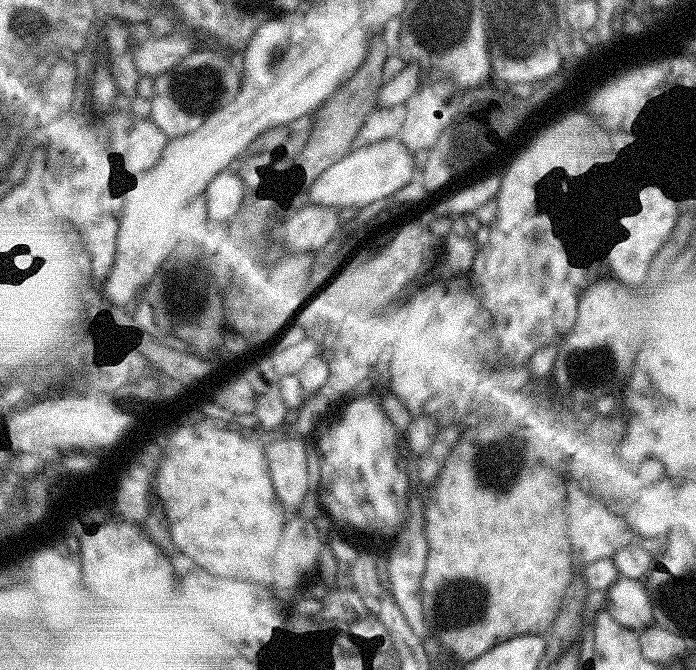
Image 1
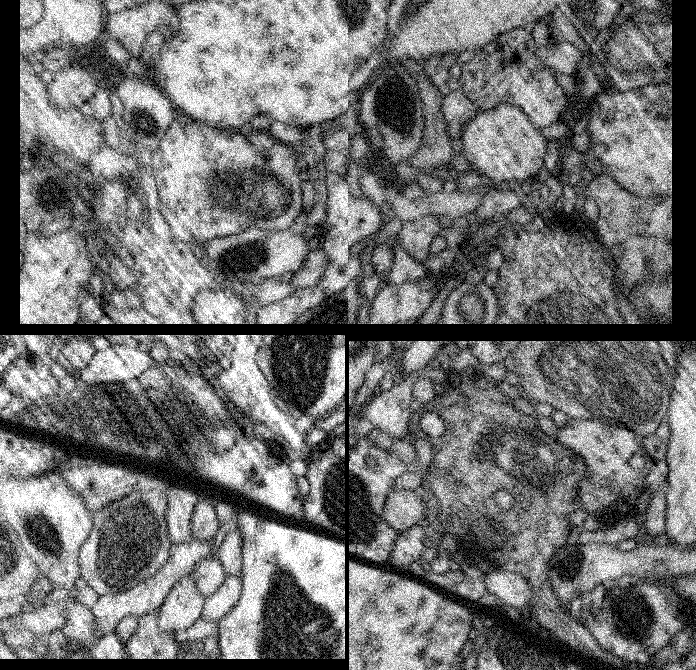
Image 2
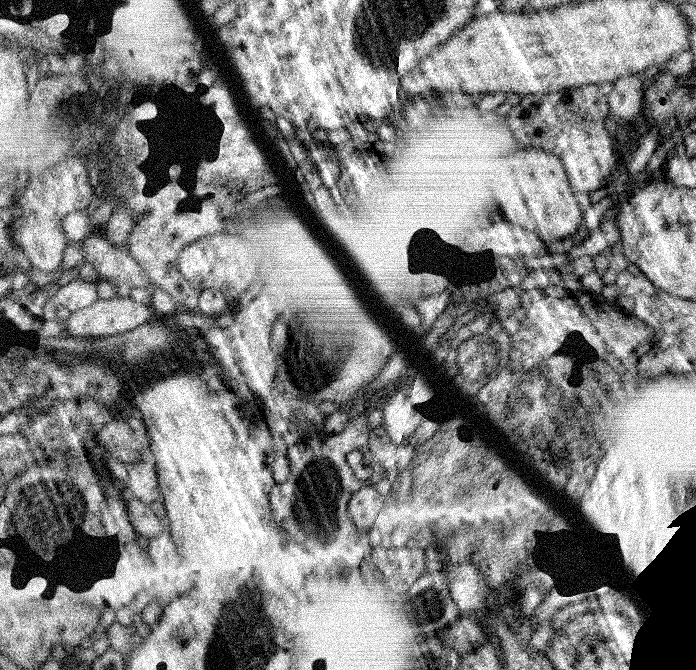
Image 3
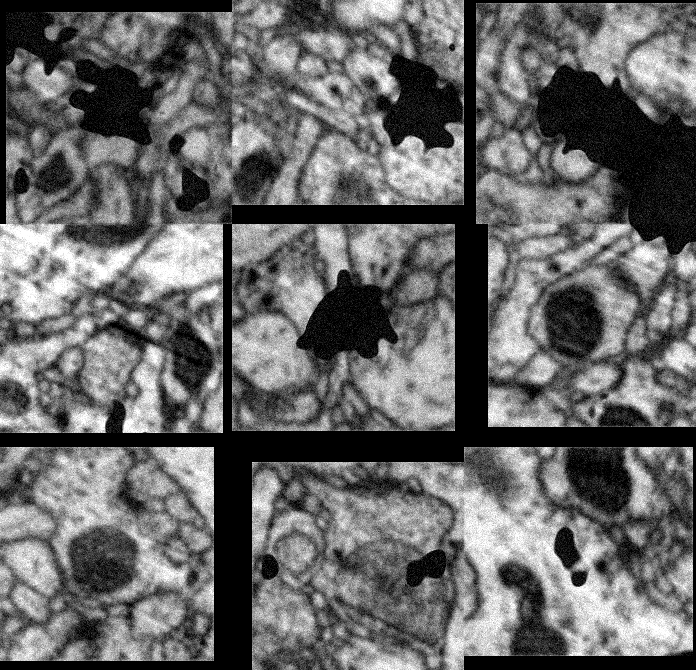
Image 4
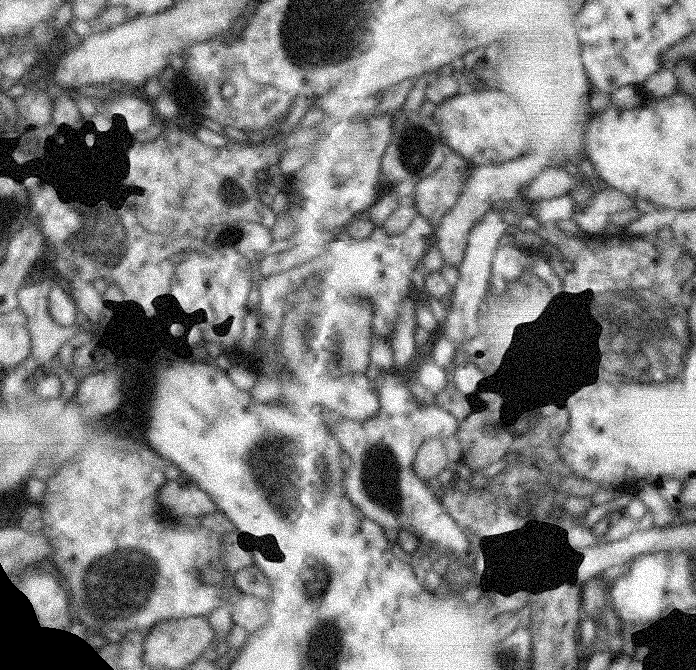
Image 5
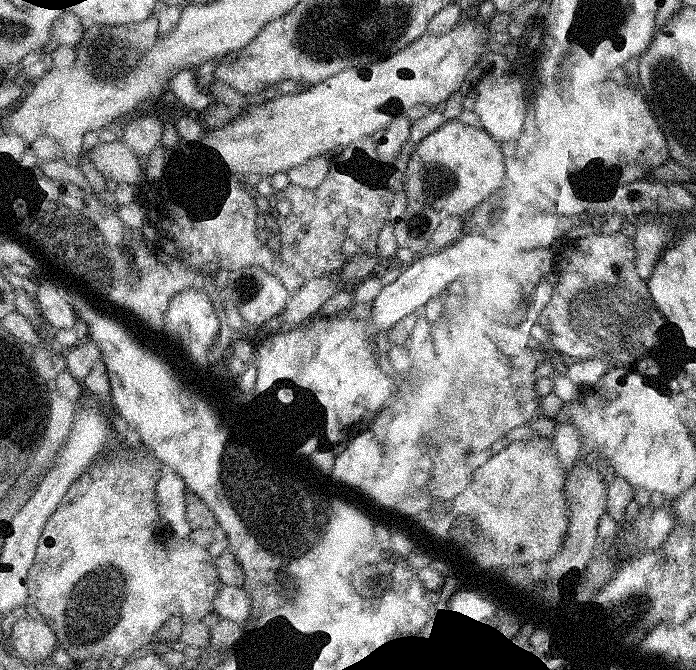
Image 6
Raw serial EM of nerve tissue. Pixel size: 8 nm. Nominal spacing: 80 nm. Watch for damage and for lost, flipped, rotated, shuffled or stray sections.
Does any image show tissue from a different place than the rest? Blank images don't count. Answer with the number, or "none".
1

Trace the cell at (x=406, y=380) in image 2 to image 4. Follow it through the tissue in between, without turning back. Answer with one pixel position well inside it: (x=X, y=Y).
(x=682, y=357)

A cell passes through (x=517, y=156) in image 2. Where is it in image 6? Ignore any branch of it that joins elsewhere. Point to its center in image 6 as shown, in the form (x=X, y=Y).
(x=452, y=167)

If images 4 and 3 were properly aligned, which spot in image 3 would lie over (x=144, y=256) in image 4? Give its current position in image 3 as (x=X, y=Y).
(x=417, y=58)

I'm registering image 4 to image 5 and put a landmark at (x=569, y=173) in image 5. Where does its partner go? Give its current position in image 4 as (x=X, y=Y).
(x=328, y=392)

